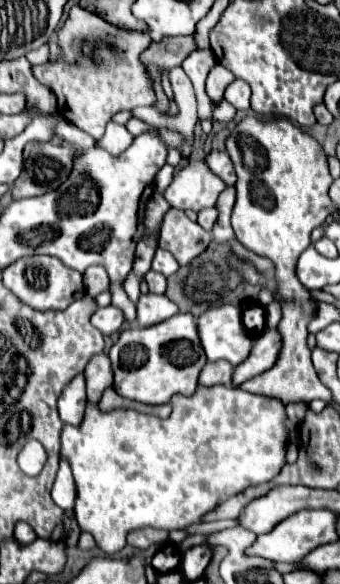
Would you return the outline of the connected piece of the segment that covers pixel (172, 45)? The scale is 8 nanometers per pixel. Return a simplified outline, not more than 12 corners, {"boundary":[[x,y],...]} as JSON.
{"boundary":[[165,37],[141,53],[153,77],[153,107],[169,113],[161,71],[169,71],[195,51],[193,37]]}

